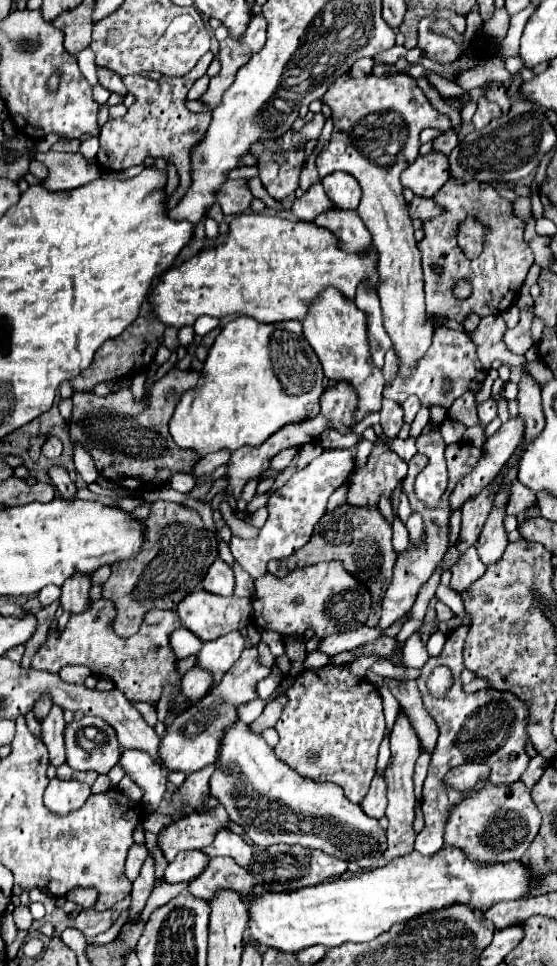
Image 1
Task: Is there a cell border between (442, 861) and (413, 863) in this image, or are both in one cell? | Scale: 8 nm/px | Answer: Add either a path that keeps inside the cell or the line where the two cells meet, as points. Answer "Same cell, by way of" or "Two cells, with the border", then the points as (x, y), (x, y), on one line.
Same cell, by way of (428, 870)

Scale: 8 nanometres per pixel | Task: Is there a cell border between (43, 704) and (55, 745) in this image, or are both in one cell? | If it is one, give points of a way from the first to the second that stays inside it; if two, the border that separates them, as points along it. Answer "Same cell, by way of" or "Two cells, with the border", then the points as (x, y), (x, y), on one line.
Two cells, with the border (40, 721), (42, 721), (42, 718), (45, 718), (50, 713), (50, 710), (52, 709), (53, 705)

